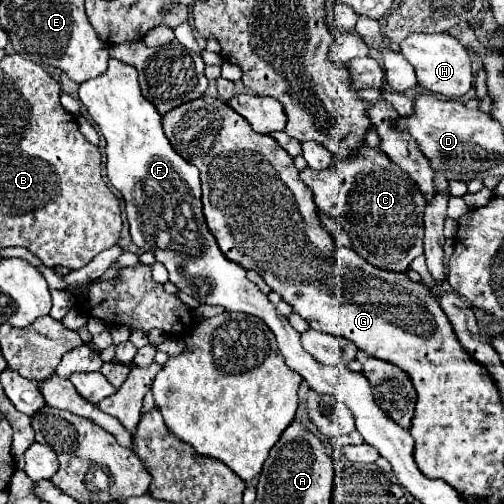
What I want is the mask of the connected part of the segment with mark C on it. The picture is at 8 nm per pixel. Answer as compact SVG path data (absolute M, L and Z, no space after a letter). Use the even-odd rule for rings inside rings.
M365 144L359 148L359 156L345 162L335 162L329 170L321 172L305 168L299 178L313 192L315 206L321 214L327 214L335 220L349 214L347 236L353 244L353 250L363 260L385 270L405 272L411 260L423 254L425 198L415 182L403 170L399 170L399 166L395 166L381 150L369 148Z

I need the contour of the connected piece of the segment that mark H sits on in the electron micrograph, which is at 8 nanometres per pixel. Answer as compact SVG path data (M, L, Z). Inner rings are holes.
M443 32L443 34L411 34L409 38L405 38L401 42L401 54L415 68L417 82L425 90L437 92L443 98L455 100L455 98L467 94L475 82L469 50L447 32Z

